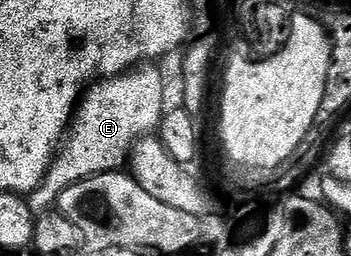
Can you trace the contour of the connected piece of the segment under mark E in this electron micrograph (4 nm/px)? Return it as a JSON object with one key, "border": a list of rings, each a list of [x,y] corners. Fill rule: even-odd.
{"border":[[[145,63],[118,77],[97,80],[83,94],[72,118],[70,132],[62,148],[52,158],[52,166],[44,182],[26,200],[33,214],[44,215],[56,200],[74,183],[99,173],[115,173],[129,160],[133,145],[142,137],[155,134],[164,117],[162,75],[155,64]]]}

